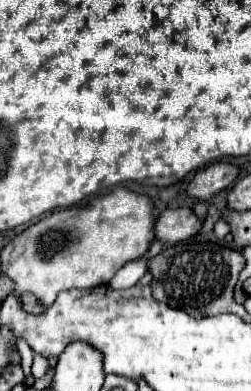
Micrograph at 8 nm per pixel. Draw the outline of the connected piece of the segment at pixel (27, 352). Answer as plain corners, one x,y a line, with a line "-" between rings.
23,339
17,340
17,350
21,356
21,367
25,375
32,374
31,366
33,362
33,353
30,346

